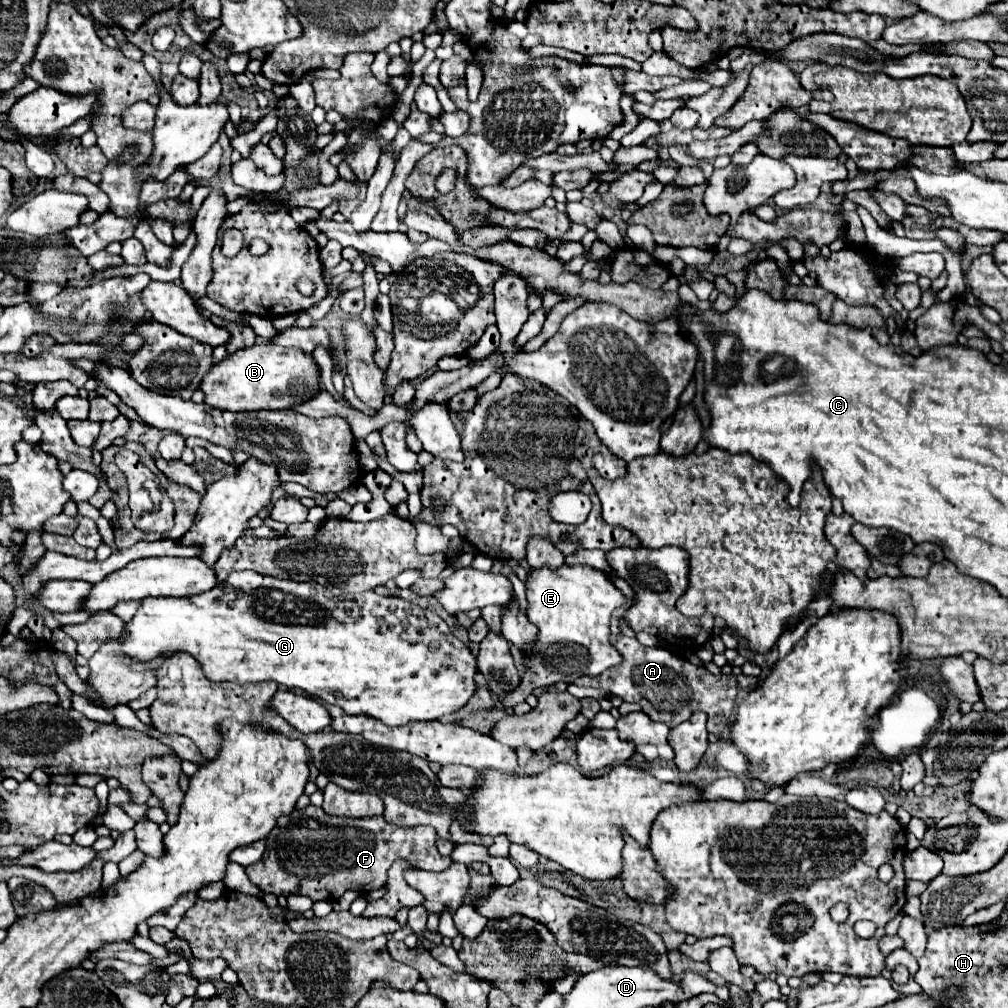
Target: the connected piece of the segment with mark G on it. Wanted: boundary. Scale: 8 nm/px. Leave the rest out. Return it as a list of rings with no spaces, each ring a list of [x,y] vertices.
[[[234,571],[234,573],[230,573],[230,577],[224,583],[218,583],[214,589],[198,593],[198,595],[190,595],[190,597],[144,597],[140,601],[138,611],[134,613],[134,617],[124,627],[128,633],[122,641],[122,651],[132,659],[150,661],[150,659],[162,657],[166,653],[190,653],[200,663],[206,679],[210,679],[214,683],[232,681],[232,683],[248,685],[248,683],[260,683],[260,681],[270,679],[270,681],[276,681],[278,685],[284,685],[286,689],[292,689],[292,691],[300,689],[302,693],[306,693],[310,697],[320,697],[322,701],[326,701],[330,705],[338,705],[350,715],[374,717],[388,727],[402,727],[402,725],[408,725],[414,721],[434,721],[434,719],[440,719],[444,715],[450,715],[450,713],[462,709],[476,689],[476,683],[474,683],[476,657],[460,639],[454,637],[450,627],[444,623],[444,619],[432,615],[428,629],[426,629],[422,607],[418,607],[416,603],[404,601],[400,597],[378,595],[376,591],[346,593],[338,587],[324,587],[318,583],[296,583],[296,581],[260,575],[254,571]]]

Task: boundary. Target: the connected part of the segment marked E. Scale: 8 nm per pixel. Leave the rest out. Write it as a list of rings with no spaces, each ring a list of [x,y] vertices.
[[[562,565],[558,569],[548,569],[548,567],[532,569],[532,573],[526,577],[526,597],[528,597],[528,617],[538,627],[538,637],[534,641],[534,647],[530,649],[530,653],[522,653],[522,661],[526,669],[522,681],[526,681],[526,685],[532,683],[538,689],[550,687],[556,683],[570,685],[580,675],[596,677],[602,671],[618,665],[620,655],[608,641],[610,615],[626,599],[620,593],[620,589],[616,589],[614,583],[608,581],[608,577],[602,571],[586,567],[586,565],[576,565],[576,567]]]

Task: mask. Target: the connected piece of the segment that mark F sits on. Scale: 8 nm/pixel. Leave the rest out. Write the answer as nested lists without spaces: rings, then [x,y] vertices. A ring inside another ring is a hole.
[[[308,805],[304,809],[294,809],[290,815],[280,817],[278,825],[266,837],[266,845],[270,847],[270,855],[266,855],[256,865],[250,865],[248,879],[262,891],[274,895],[306,895],[312,901],[332,899],[338,901],[346,891],[370,893],[386,885],[386,873],[390,865],[398,857],[406,857],[406,861],[424,871],[442,871],[450,867],[452,859],[442,857],[436,849],[436,833],[432,827],[416,825],[416,827],[398,827],[390,825],[386,819],[378,817],[362,817],[362,819],[348,819],[348,817],[330,817],[324,813],[322,807]]]

